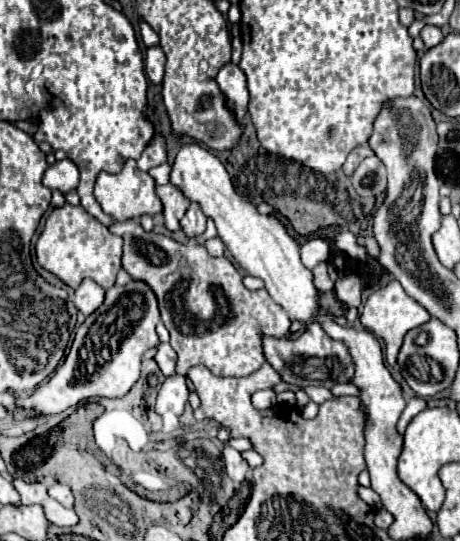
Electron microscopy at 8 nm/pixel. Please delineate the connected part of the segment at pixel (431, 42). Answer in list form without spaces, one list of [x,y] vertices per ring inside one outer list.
[[[426,25],[426,27],[422,29],[420,37],[422,37],[422,41],[424,41],[424,47],[426,47],[426,49],[436,47],[436,45],[438,45],[438,43],[442,43],[442,39],[444,39],[442,31],[440,31],[438,27],[432,27],[432,25]]]

